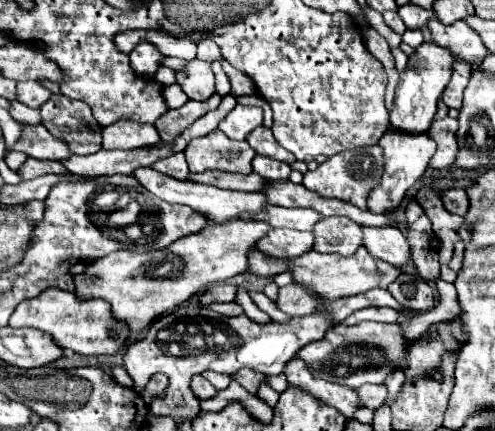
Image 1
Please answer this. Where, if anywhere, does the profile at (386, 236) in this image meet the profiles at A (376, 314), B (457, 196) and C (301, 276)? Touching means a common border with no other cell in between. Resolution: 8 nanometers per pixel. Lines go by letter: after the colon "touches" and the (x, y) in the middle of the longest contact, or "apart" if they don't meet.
A: apart
B: apart
C: touches (378, 257)

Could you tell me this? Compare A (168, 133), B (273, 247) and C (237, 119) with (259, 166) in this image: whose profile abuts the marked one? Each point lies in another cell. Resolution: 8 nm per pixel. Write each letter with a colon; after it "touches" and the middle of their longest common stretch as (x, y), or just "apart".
A: apart
B: apart
C: apart

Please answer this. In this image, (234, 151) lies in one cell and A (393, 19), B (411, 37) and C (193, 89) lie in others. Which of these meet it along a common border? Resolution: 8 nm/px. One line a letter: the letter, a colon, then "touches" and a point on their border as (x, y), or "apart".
A: apart
B: apart
C: apart

